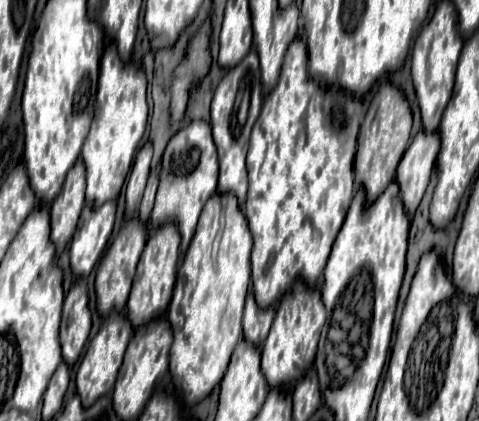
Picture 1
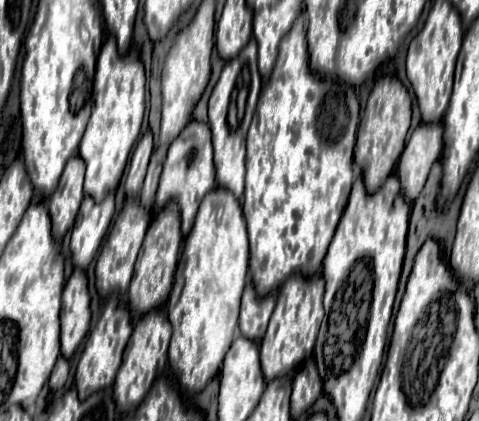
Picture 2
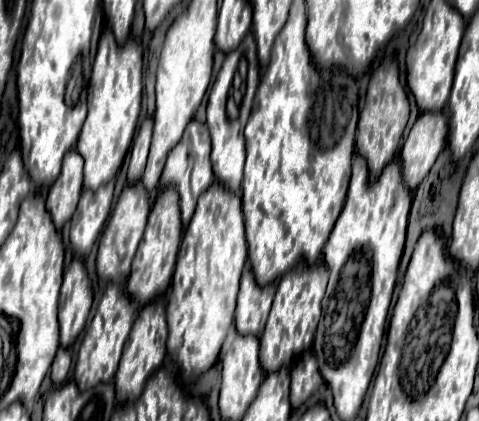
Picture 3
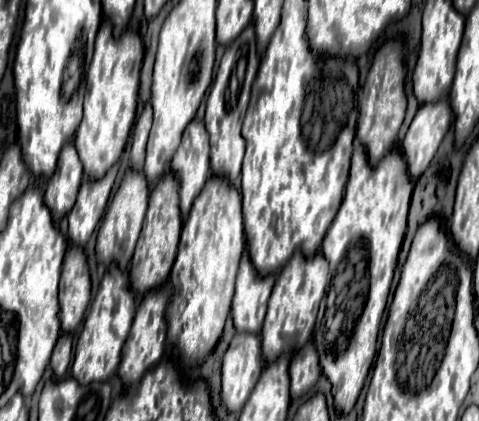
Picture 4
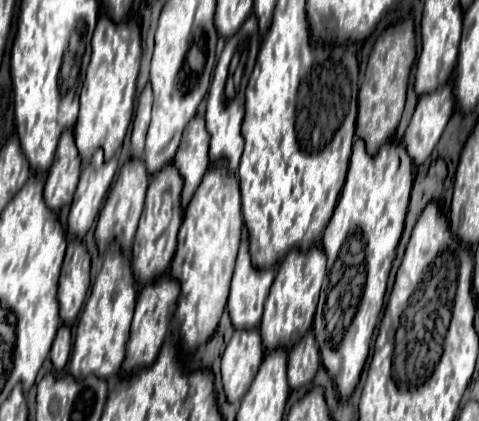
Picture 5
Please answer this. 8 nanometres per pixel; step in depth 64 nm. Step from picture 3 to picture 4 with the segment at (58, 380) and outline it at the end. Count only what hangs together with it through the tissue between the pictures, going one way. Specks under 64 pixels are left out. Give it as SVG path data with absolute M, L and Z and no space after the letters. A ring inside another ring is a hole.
M62 332L56 346L54 346L54 352L52 352L52 358L50 358L50 364L52 364L52 370L58 378L62 378L68 370L68 364L70 364L70 356L72 356L72 338L70 334Z

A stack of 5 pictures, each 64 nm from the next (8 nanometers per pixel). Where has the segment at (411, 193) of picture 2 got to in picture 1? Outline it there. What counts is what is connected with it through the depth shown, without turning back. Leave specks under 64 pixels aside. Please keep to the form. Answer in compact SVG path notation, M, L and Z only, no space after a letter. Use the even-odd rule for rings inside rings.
M438 132L414 136L412 144L408 146L398 164L396 182L400 186L400 196L410 216L414 214L426 192L432 168L436 166L438 152L440 152Z

